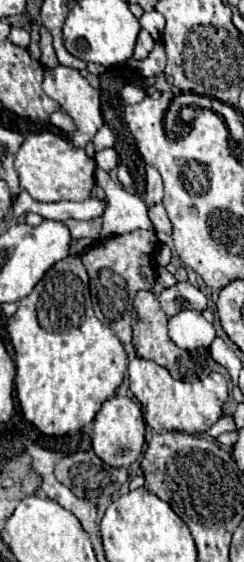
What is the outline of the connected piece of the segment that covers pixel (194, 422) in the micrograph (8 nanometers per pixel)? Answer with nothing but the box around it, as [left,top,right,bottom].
[125,346,227,434]

